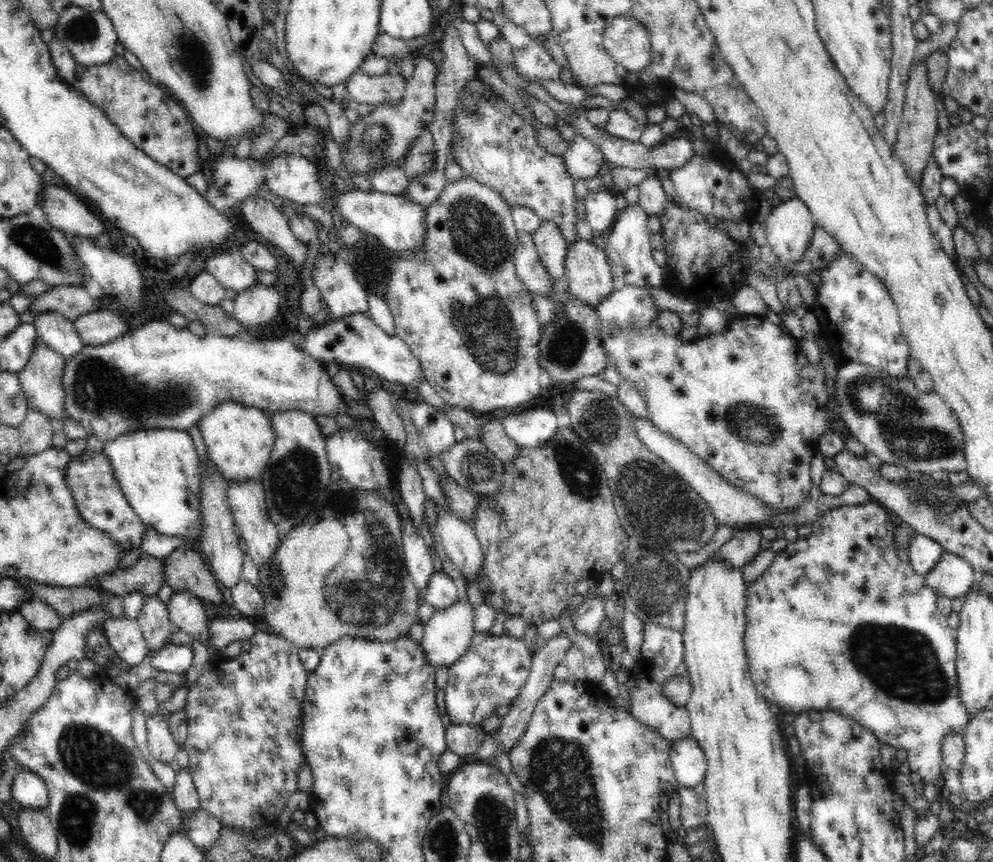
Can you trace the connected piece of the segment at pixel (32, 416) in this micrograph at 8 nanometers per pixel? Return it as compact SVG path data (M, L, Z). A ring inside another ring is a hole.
M29 408L17 428L20 432L21 454L25 456L40 454L53 447L52 421L48 420L44 413Z

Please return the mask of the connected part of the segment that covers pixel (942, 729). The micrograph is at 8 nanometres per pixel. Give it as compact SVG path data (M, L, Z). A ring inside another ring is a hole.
M870 500L870 501L868 501L868 502L864 502L864 503L862 503L862 504L854 504L854 505L852 505L852 506L850 506L850 505L844 505L844 506L839 506L839 507L836 507L836 508L831 508L831 509L830 509L830 510L829 510L829 511L826 511L826 512L825 512L825 513L824 513L824 514L822 514L822 516L821 516L821 517L820 517L820 518L819 518L819 519L818 519L818 520L816 520L816 522L813 522L813 526L812 526L812 528L811 528L811 534L810 534L810 535L809 535L809 536L807 536L807 537L806 537L806 538L800 538L800 539L798 539L798 540L797 540L797 541L796 541L796 542L792 542L792 541L790 541L790 542L788 542L788 543L787 543L787 545L786 545L786 548L785 548L785 549L784 549L784 550L783 550L783 551L782 551L782 552L779 552L779 553L775 553L775 559L774 559L774 560L773 560L773 563L772 563L772 564L771 564L771 565L770 565L770 566L769 566L769 567L768 567L768 570L767 570L767 571L766 571L766 572L765 572L765 573L764 573L764 574L762 574L762 576L760 576L760 578L758 578L758 580L755 580L755 581L754 581L754 582L752 582L752 584L749 584L749 585L748 585L748 588L747 588L747 591L748 591L748 594L746 594L746 595L745 595L745 616L746 616L746 618L747 618L747 622L746 622L746 623L745 623L745 650L746 650L746 653L747 653L747 658L748 658L748 661L749 661L749 669L750 669L750 670L751 670L751 680L752 680L752 681L753 681L753 682L754 682L754 685L755 685L755 688L756 688L756 689L757 689L757 690L758 690L758 693L759 693L759 695L761 695L761 696L762 696L762 697L763 697L763 698L764 698L764 699L765 699L765 701L766 701L766 702L768 702L768 703L769 703L769 705L777 705L777 706L778 706L778 707L779 707L779 709L780 709L780 710L781 710L781 711L782 711L782 713L783 713L783 714L787 714L787 713L795 713L795 714L796 714L796 715L798 715L798 714L802 714L802 712L808 712L808 710L816 710L816 711L835 711L835 712L838 712L838 713L841 713L841 714L842 714L842 715L843 715L843 716L848 716L848 717L849 717L849 718L852 718L852 719L854 719L854 720L856 720L856 722L858 722L858 723L860 723L860 725L862 725L862 726L864 726L864 728L866 728L866 729L868 729L868 730L870 730L870 732L872 732L872 734L873 734L873 735L874 735L874 736L875 736L875 737L876 737L876 738L877 738L877 739L878 739L878 740L879 740L879 741L880 741L880 742L881 742L881 743L883 743L883 744L892 744L892 746L894 746L894 748L896 748L896 749L899 749L899 748L904 748L904 750L906 750L906 752L907 752L907 759L906 759L906 760L907 760L907 764L908 764L908 765L909 765L909 766L910 766L910 769L911 769L911 770L912 770L912 771L913 771L913 772L914 772L914 773L916 773L916 774L919 774L919 775L920 775L920 776L921 776L921 777L922 777L922 779L923 779L923 783L924 783L924 784L928 784L928 785L934 785L934 786L935 786L935 787L939 787L939 786L941 786L941 784L942 784L942 783L941 783L941 777L942 777L942 776L943 776L943 770L944 770L944 765L943 765L943 762L942 762L942 759L941 759L941 756L940 756L940 752L939 752L939 743L940 743L940 740L941 740L941 739L942 739L942 738L944 738L944 736L945 736L945 735L946 735L946 734L949 734L949 732L950 732L950 731L959 731L959 732L960 732L960 733L963 733L963 732L964 732L964 728L966 728L966 726L968 726L968 722L969 722L969 721L970 721L970 720L974 720L974 717L973 717L973 718L972 718L972 719L969 719L969 718L968 718L968 715L966 715L966 711L965 711L965 710L964 710L964 709L962 709L962 703L961 703L961 702L960 702L960 701L959 701L959 699L958 699L958 687L957 687L957 667L956 667L956 664L957 664L957 656L958 656L958 655L957 655L957 641L956 641L956 632L955 632L955 631L954 631L954 630L953 630L953 629L952 629L952 628L951 628L951 627L950 627L950 626L949 626L949 622L948 622L948 619L947 619L947 617L946 617L946 616L944 616L944 615L943 615L943 614L942 614L942 613L941 613L941 612L940 612L940 611L939 611L939 610L938 610L938 607L937 607L937 594L936 594L936 591L935 591L935 590L934 590L934 589L933 589L933 588L932 588L932 587L931 587L931 586L928 586L928 583L927 583L927 582L926 582L926 579L925 579L925 577L922 577L922 576L920 576L920 575L917 575L917 574L916 574L916 573L915 573L915 572L914 572L914 569L913 569L913 568L912 568L912 567L911 567L911 566L910 566L910 564L908 564L908 563L906 563L906 562L902 562L902 561L900 561L900 558L899 558L899 557L898 557L898 555L896 555L896 544L895 544L895 543L894 543L894 529L895 529L895 527L894 527L894 522L892 522L892 514L890 514L890 512L889 512L889 511L888 511L888 509L887 509L887 508L886 508L886 507L884 507L884 506L883 506L883 505L880 505L880 504L879 504L879 503L878 503L878 502L877 502L877 501L876 501L876 500Z

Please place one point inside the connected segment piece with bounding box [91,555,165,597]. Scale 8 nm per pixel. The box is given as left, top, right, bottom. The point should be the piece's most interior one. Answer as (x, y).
(147, 575)

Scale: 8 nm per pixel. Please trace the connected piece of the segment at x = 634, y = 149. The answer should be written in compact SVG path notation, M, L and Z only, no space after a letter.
M585 111L580 113L573 122L575 133L584 135L584 137L594 142L595 146L603 152L603 156L614 167L628 168L634 170L646 170L650 167L676 169L682 168L696 156L696 152L692 147L692 142L688 138L677 138L669 140L661 145L658 144L655 148L646 148L639 142L632 142L626 138L618 138L603 132L601 127L594 126L585 115Z

